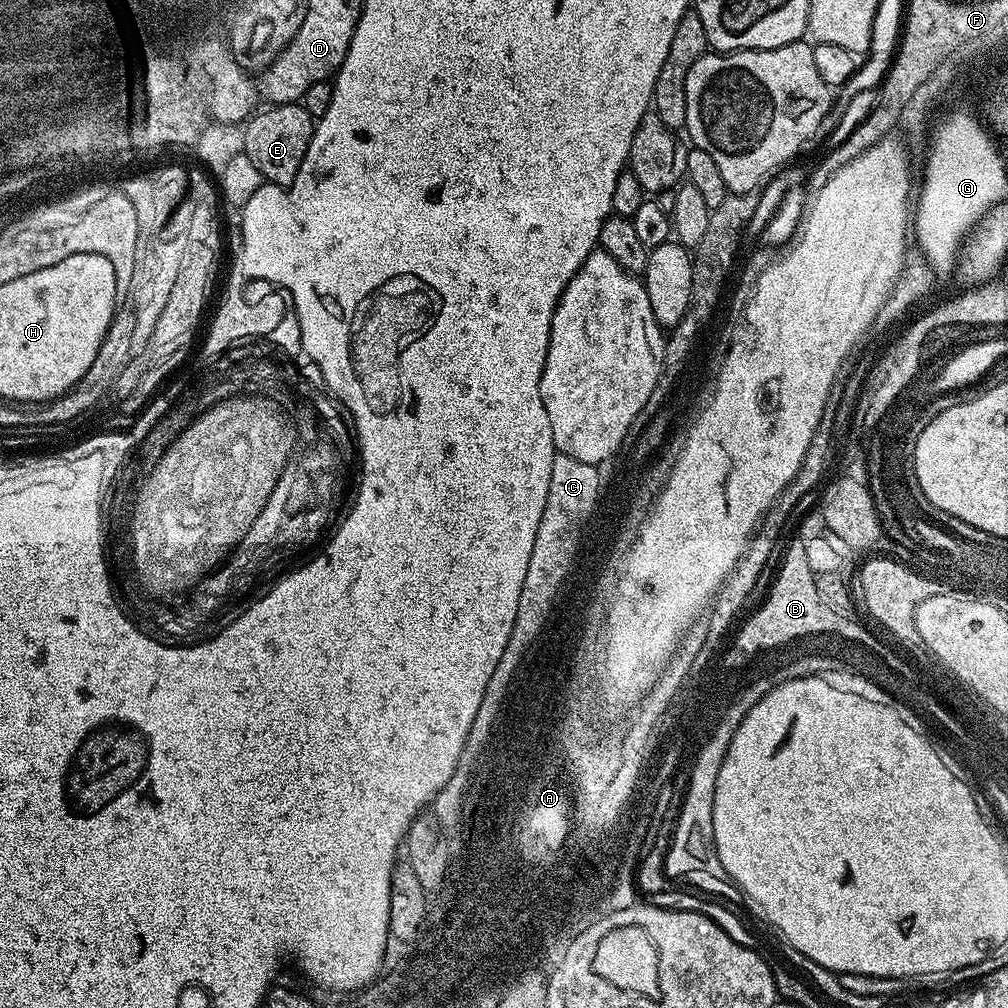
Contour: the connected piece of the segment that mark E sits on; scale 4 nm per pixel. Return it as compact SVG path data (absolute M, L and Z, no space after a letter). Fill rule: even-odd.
M303 103L278 104L257 111L243 125L243 155L258 166L265 181L285 186L292 183L302 166L302 158L306 158L306 150L310 146L310 138L314 127L314 118L304 109Z

